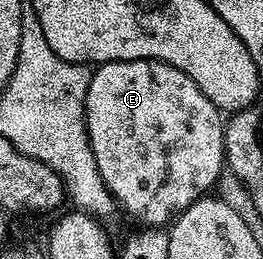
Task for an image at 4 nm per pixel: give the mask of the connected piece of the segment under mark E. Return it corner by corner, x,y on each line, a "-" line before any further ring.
119,60
109,64
101,64
92,72
89,92
85,98
85,126
88,128
90,146
93,148
94,159
98,164
98,171
108,192
117,205
124,207
140,226
164,226
173,218
185,212
193,202
201,199
209,190
217,187
218,181
225,171
224,159
224,125
220,109
198,90
198,86
182,70
157,60

